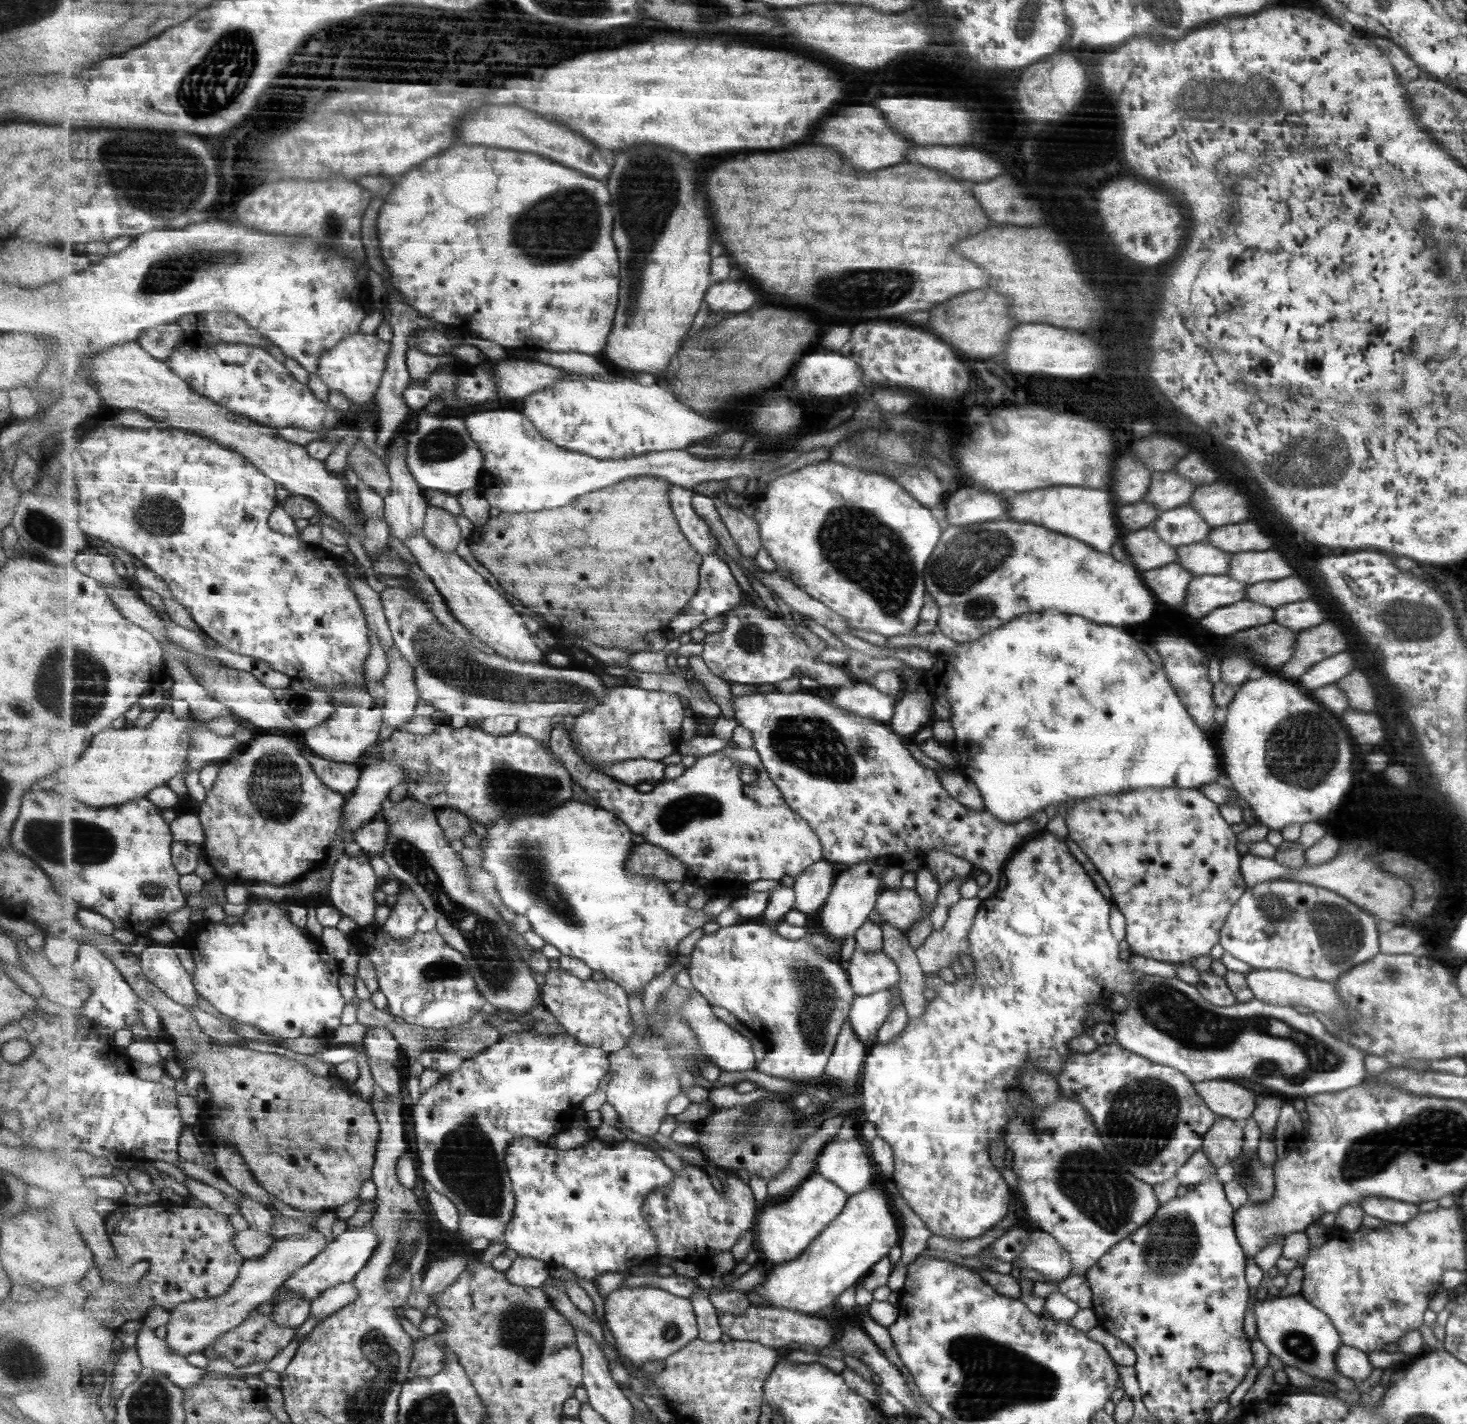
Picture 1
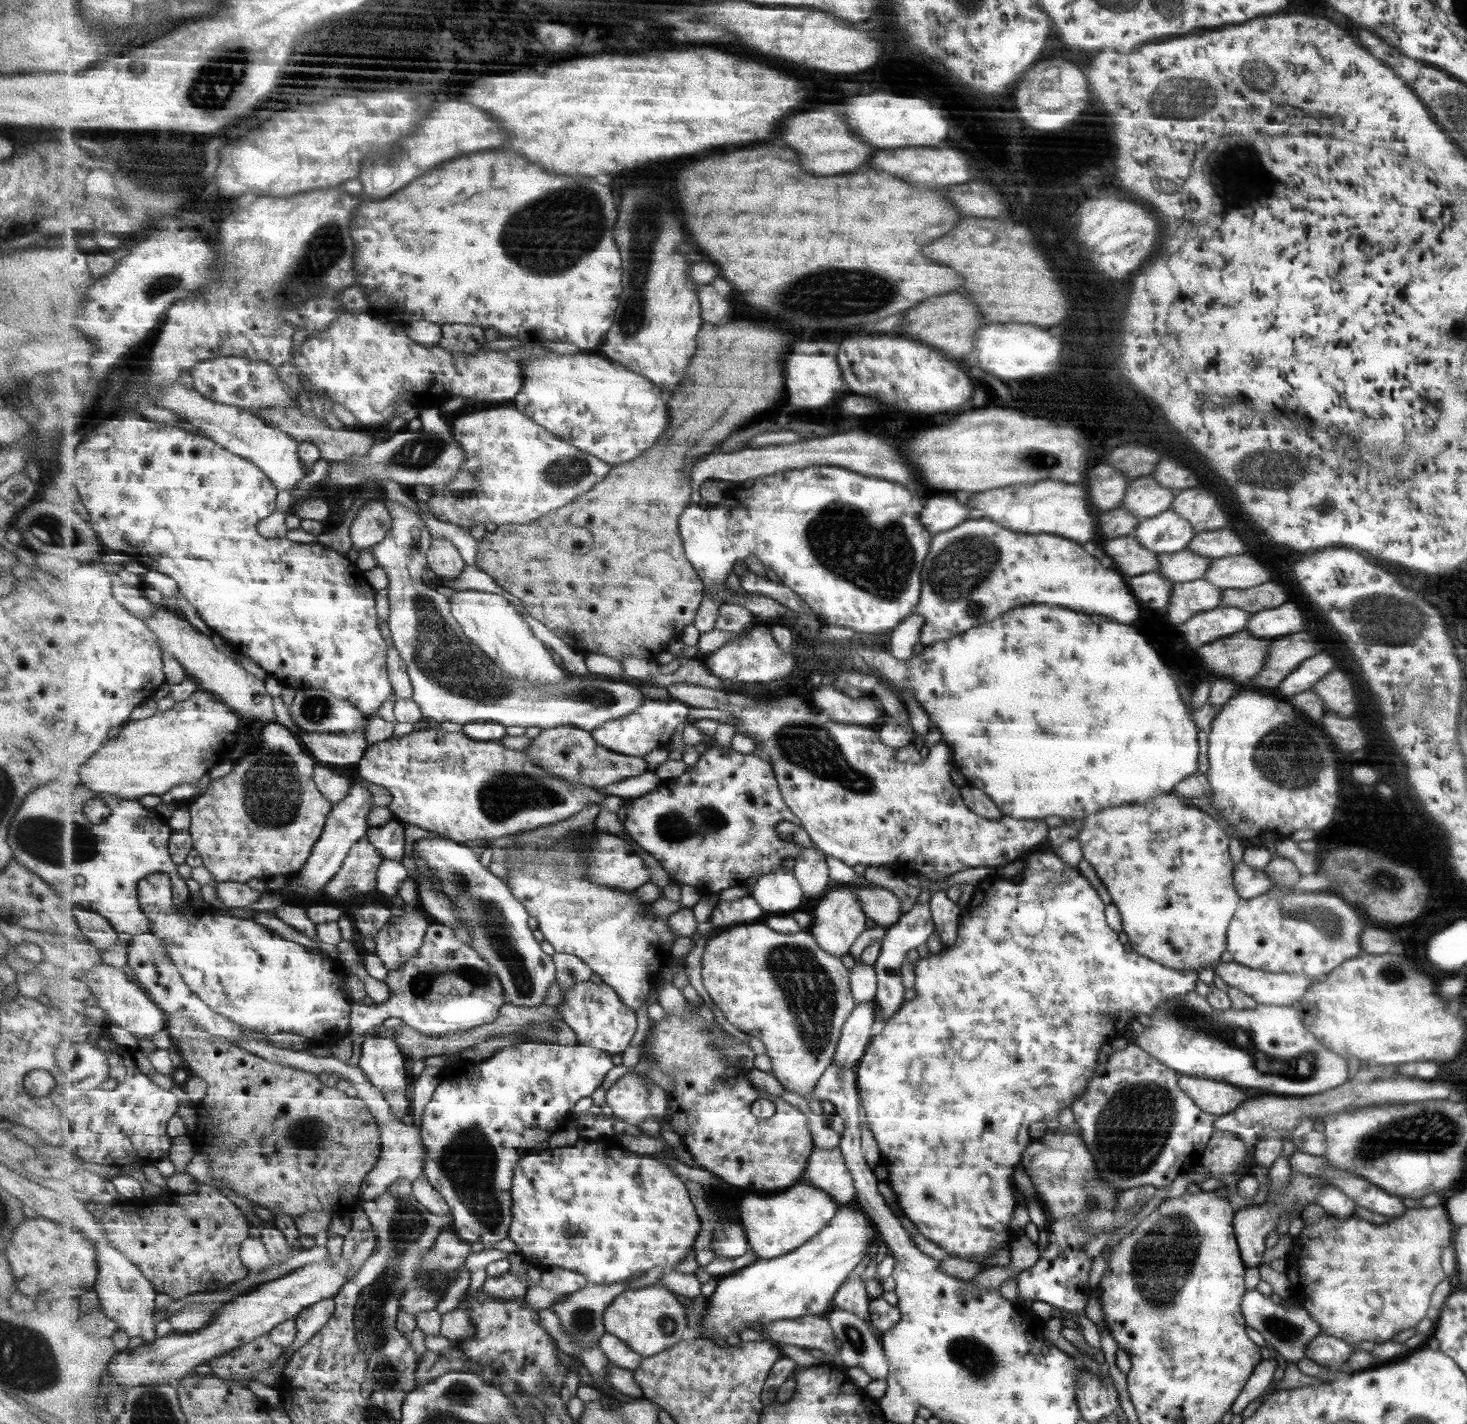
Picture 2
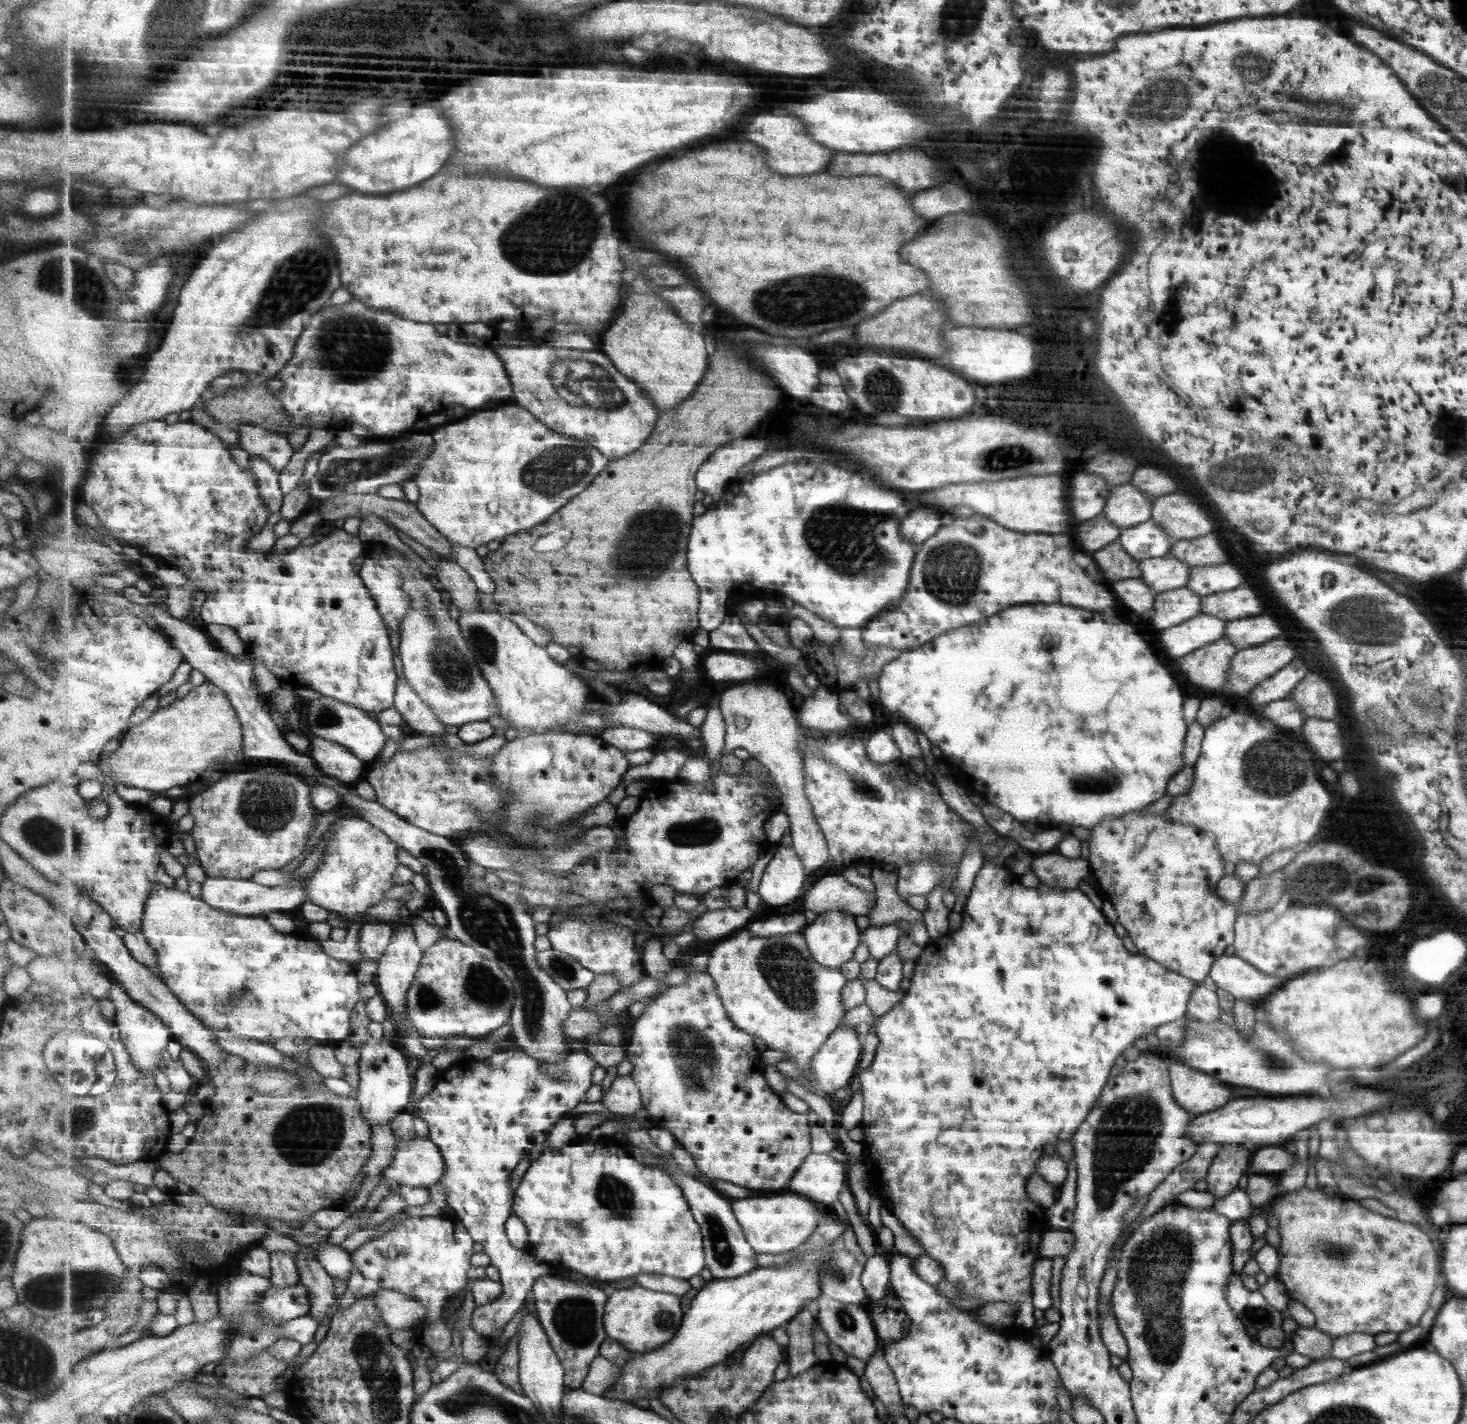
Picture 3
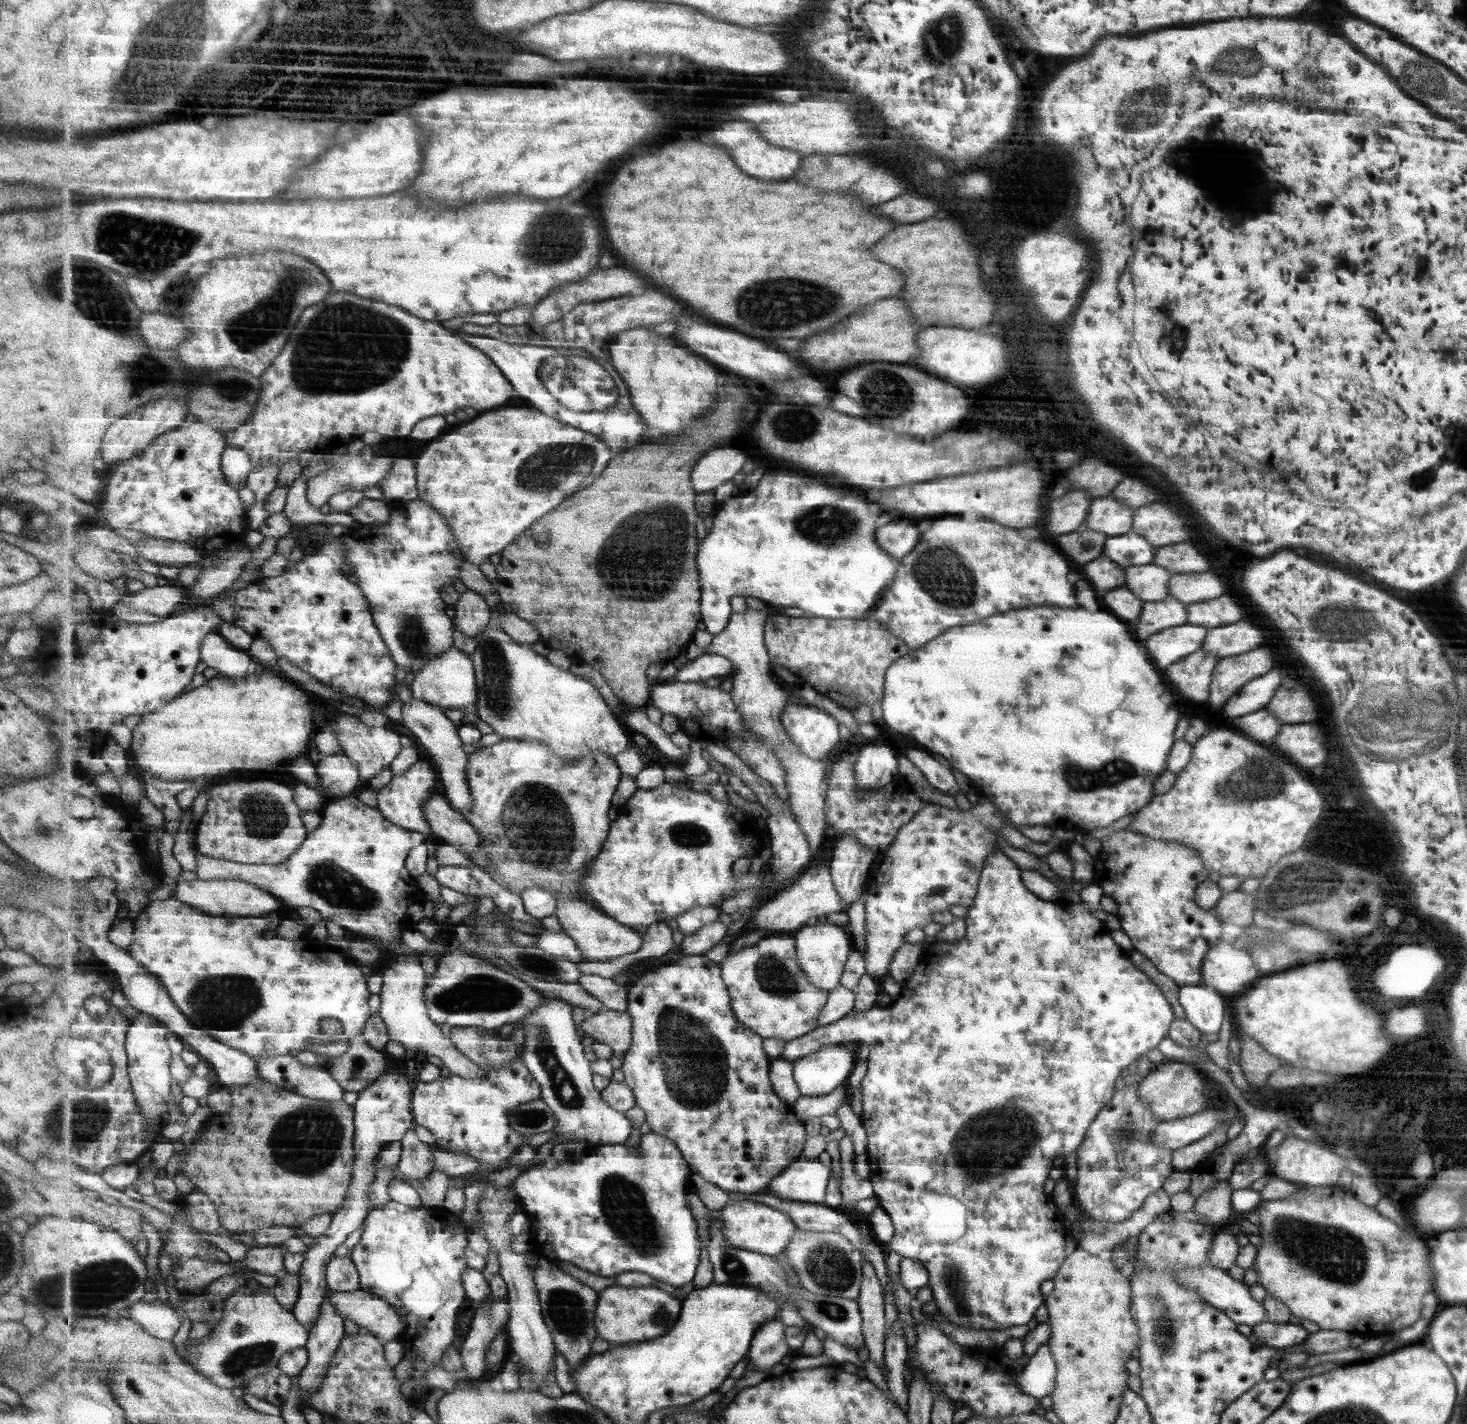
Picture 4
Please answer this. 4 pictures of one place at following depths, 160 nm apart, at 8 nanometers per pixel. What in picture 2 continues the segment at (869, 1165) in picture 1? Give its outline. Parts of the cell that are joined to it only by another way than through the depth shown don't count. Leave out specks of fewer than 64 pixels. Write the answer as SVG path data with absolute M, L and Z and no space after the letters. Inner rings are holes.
M815 1148L802 1182L828 1192L839 1205L856 1200L855 1181L840 1148Z

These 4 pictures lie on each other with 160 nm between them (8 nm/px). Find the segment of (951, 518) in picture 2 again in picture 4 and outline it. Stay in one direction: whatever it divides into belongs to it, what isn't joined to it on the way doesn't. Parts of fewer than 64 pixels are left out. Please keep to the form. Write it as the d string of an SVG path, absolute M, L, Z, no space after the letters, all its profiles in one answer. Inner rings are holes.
M884 522L874 530L875 544L895 562L914 550L917 538L913 522Z

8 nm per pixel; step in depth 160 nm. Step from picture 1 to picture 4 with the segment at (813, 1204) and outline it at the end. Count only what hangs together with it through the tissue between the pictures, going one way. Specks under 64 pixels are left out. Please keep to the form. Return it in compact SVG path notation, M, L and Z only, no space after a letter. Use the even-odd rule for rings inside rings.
M751 1200L735 1201L721 1210L724 1237L729 1245L776 1258L789 1246L797 1225L784 1212Z

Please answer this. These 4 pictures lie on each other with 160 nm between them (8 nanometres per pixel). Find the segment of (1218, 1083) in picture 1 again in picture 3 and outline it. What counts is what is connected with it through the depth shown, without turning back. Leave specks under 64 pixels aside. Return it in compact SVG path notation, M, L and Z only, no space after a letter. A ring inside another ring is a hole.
M1168 1060L1167 1072L1170 1077L1171 1096L1175 1105L1193 1115L1205 1114L1222 1107L1229 1098L1229 1092L1215 1084L1215 1078L1191 1070L1191 1067Z

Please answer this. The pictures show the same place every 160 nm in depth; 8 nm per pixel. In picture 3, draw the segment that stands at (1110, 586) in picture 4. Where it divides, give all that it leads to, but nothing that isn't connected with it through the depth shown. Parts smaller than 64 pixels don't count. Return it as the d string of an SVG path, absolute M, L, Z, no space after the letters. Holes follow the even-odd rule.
M1113 541L1106 544L1101 550L1091 553L1091 560L1095 563L1104 583L1110 585L1114 580L1125 578L1138 578L1138 561L1133 560L1121 550L1121 547Z

